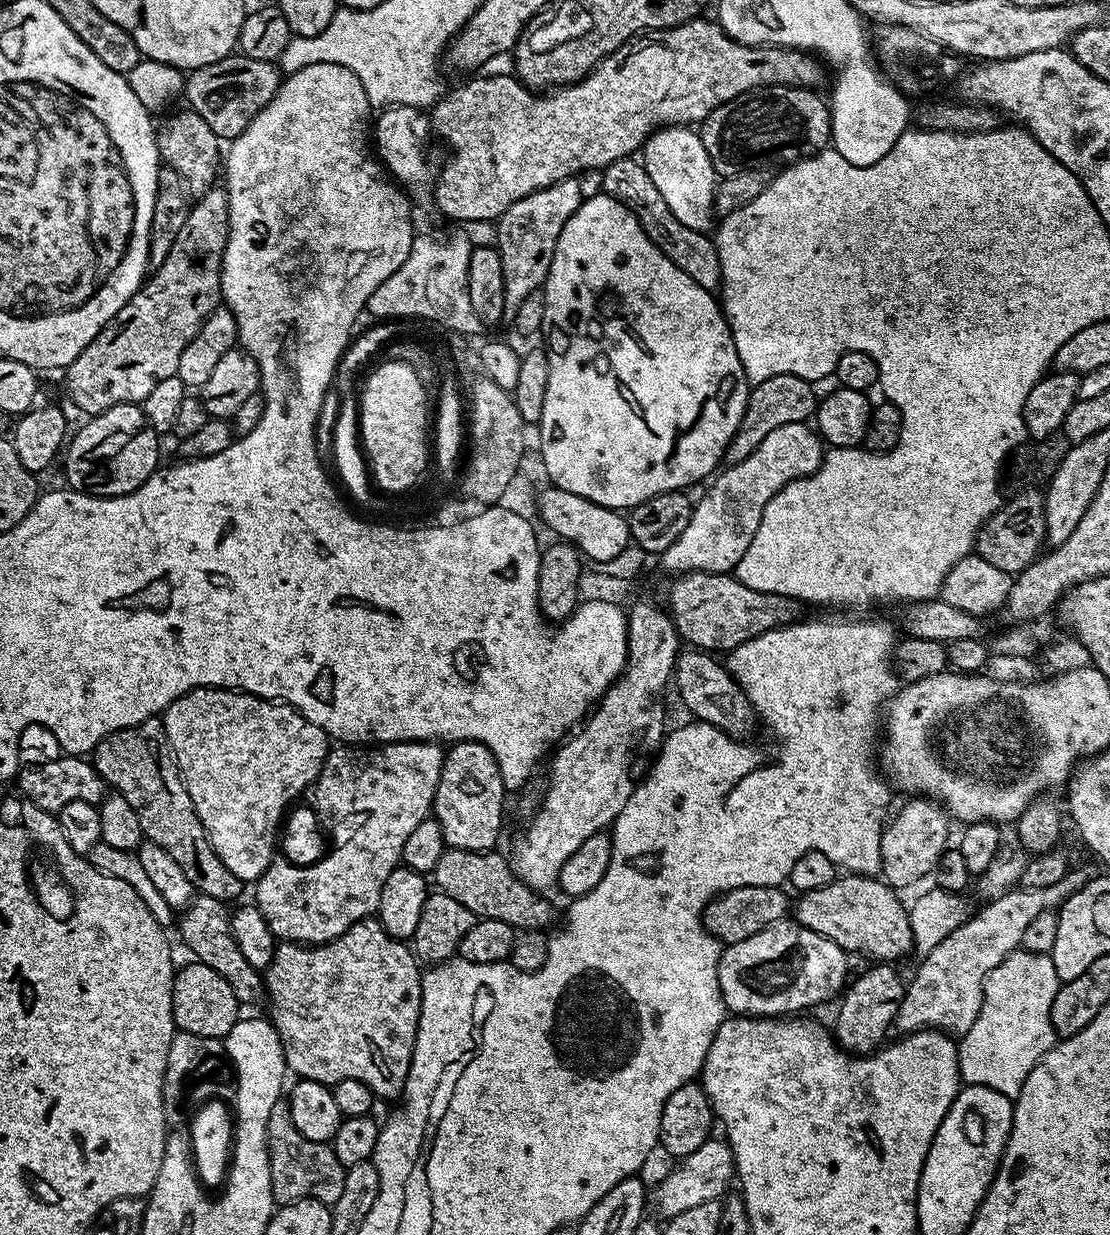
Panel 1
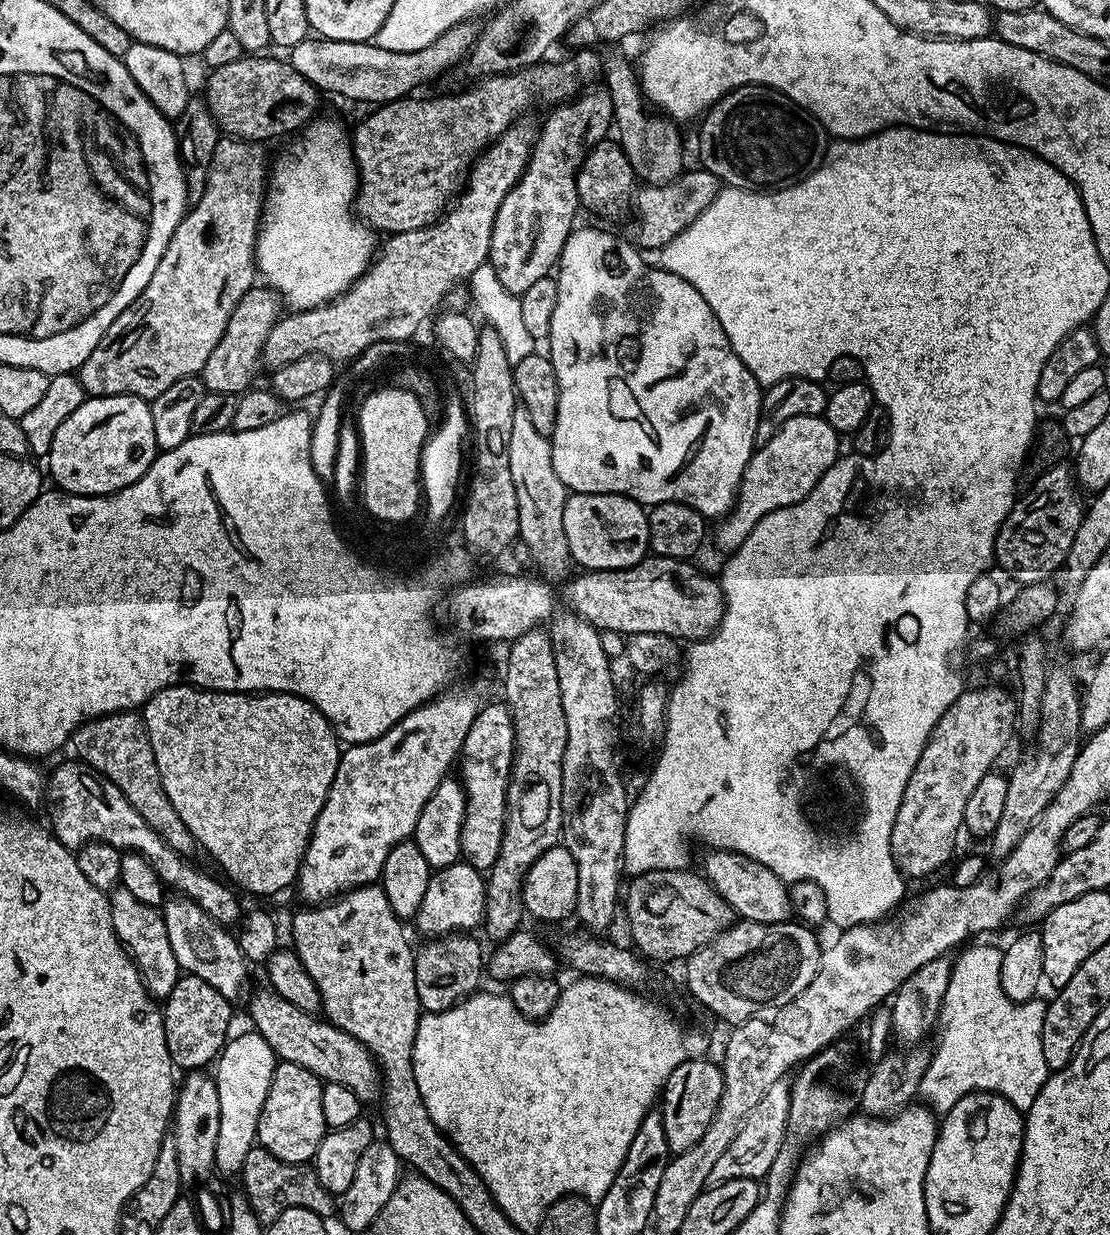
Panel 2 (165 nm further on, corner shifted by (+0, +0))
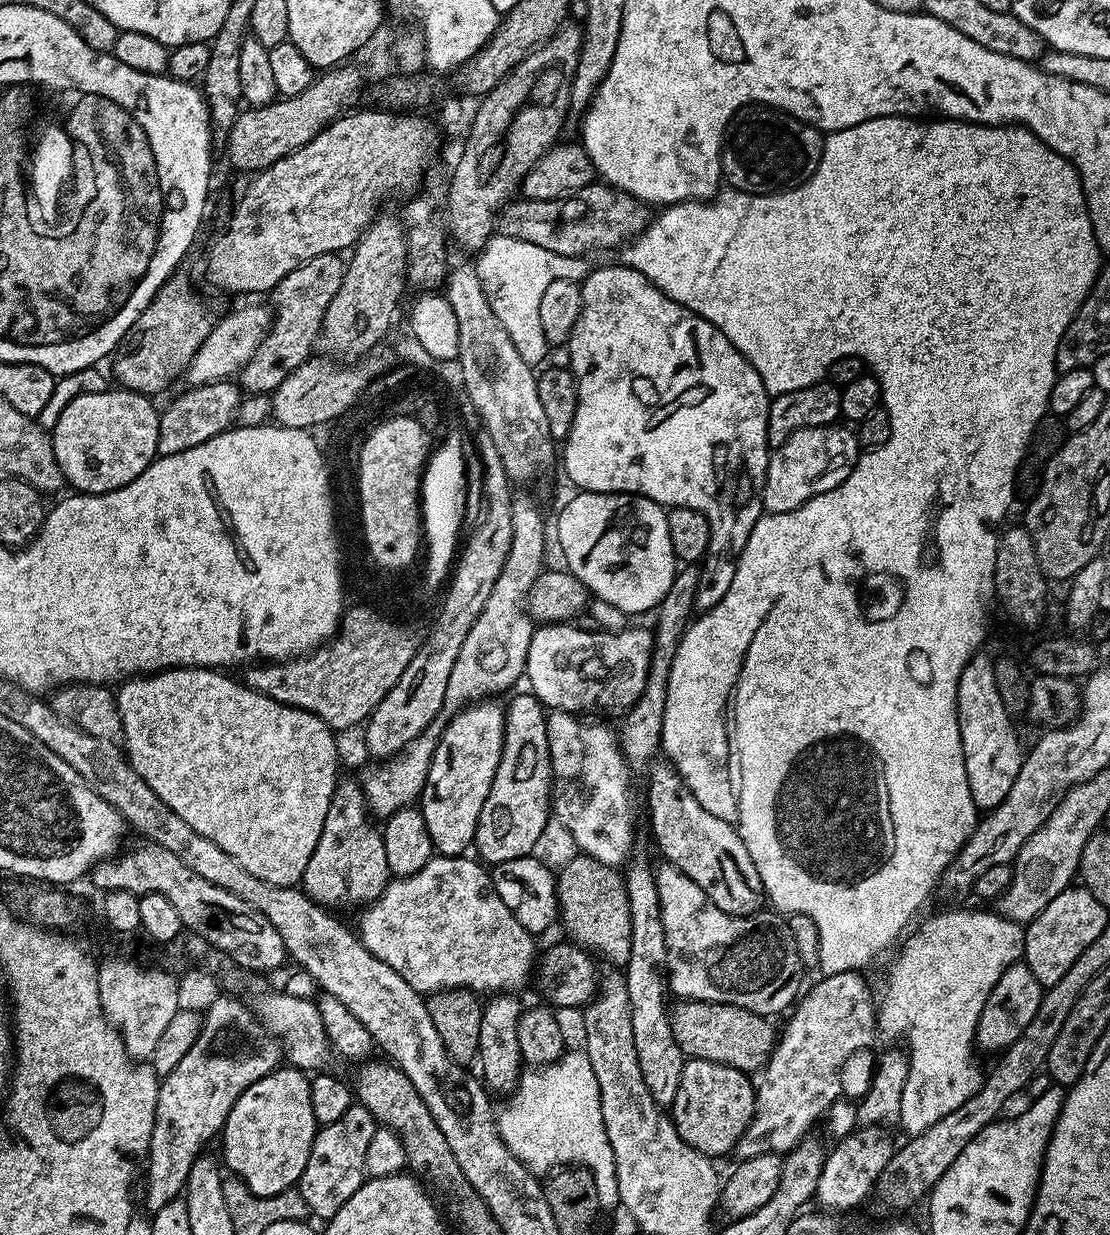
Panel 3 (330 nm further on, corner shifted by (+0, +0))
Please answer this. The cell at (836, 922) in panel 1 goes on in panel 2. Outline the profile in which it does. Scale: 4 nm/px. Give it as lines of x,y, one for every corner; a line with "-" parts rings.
708,850
705,853
702,875
710,881
714,890
718,890
718,894
722,894
722,898
726,898
726,902
733,908
741,921
749,924
789,923
790,917
793,915
792,900
788,896
785,881
780,880
778,874
774,874
774,870
762,866
762,862
754,862
751,855
742,852

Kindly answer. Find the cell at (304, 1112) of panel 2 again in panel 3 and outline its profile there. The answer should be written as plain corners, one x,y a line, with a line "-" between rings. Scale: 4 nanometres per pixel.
281,1066
276,1071
266,1074
262,1078
258,1078
258,1082
254,1082
244,1091
243,1094
234,1102
234,1106
230,1110
230,1114
226,1118
222,1129
222,1140
224,1136
224,1160
223,1163
228,1163
227,1171
233,1176
237,1176
241,1182
256,1196
273,1196
274,1194
282,1194
287,1188
299,1185
300,1175
302,1170
306,1170
306,1158
310,1158
310,1146
314,1142
318,1131
318,1125
314,1118
314,1110
310,1107
310,1080
301,1069
291,1066

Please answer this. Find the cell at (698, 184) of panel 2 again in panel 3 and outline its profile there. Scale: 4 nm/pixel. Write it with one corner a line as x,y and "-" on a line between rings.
593,182
553,200
509,200
496,216
494,232
497,236
518,238
518,242
542,246
542,250
554,250
554,254
584,258
589,255
587,252
619,249
635,240
650,223
648,212
649,205
622,189

